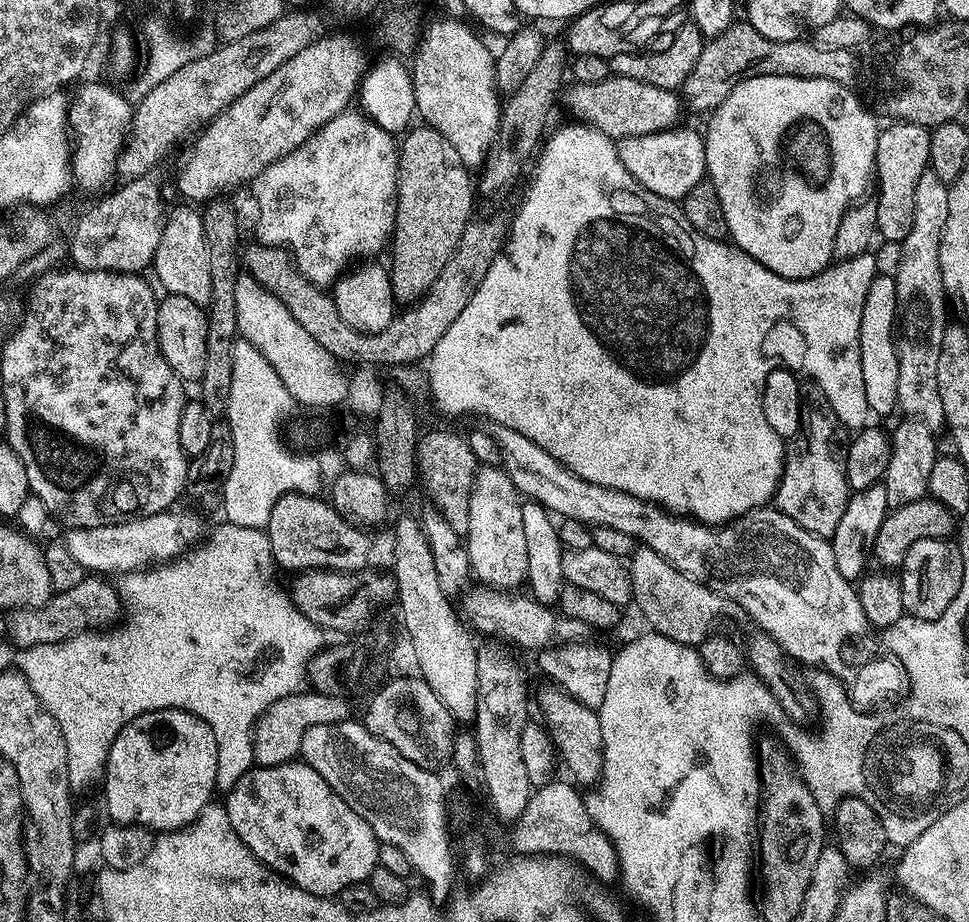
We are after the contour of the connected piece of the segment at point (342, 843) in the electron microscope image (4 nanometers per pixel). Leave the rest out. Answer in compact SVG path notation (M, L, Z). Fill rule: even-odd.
M293 762L283 764L282 766L270 766L269 768L254 766L242 778L238 778L236 785L227 792L223 805L225 810L230 814L230 826L234 826L238 838L242 838L242 842L260 859L260 863L265 864L273 872L280 873L281 877L287 883L296 884L299 888L306 890L310 894L318 894L319 896L329 898L339 897L340 892L346 890L346 886L365 883L369 874L379 865L381 843L376 839L374 830L370 830L366 818L354 814L354 810L350 810L350 806L346 806L346 802L342 802L342 798L329 786L326 778L322 778L322 774L318 774L318 770L314 770L306 763Z

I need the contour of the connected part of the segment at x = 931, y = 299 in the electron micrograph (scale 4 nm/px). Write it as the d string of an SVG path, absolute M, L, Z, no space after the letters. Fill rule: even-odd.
M926 171L918 178L918 186L914 190L914 226L910 226L910 234L902 242L903 252L898 270L895 274L897 288L898 319L895 322L895 347L898 358L898 398L899 411L905 417L921 420L933 430L944 428L942 414L942 398L938 398L938 354L942 354L942 334L950 326L948 320L948 300L942 266L940 265L940 243L946 226L946 214L950 214L949 185L938 178L938 174Z

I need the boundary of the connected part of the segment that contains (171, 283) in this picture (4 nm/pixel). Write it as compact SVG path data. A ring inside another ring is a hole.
M195 207L176 208L167 213L162 242L158 242L154 269L165 293L182 298L190 298L190 302L207 306L212 303L212 279L210 278L210 257L206 250L206 230L204 218Z

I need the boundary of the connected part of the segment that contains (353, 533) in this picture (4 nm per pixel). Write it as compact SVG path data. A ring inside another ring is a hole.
M291 492L274 502L274 510L270 510L270 522L266 529L272 547L272 559L281 569L329 572L358 572L367 569L368 559L372 556L371 538L359 532L355 523L334 514L327 499L320 499L304 496L301 492Z

